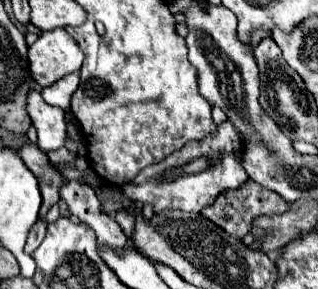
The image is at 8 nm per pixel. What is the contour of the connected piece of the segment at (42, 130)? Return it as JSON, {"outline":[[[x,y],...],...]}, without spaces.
{"outline":[[[29,91],[27,95],[27,113],[33,121],[33,127],[37,129],[39,147],[43,151],[59,149],[65,143],[65,119],[63,109],[51,107],[43,101],[41,93]]]}

